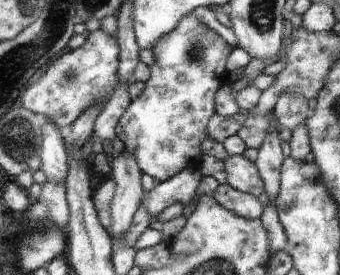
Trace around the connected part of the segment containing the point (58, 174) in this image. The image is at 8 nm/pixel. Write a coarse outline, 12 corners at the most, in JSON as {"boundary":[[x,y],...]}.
{"boundary":[[43,119],[41,167],[46,182],[65,183],[63,131]]}

